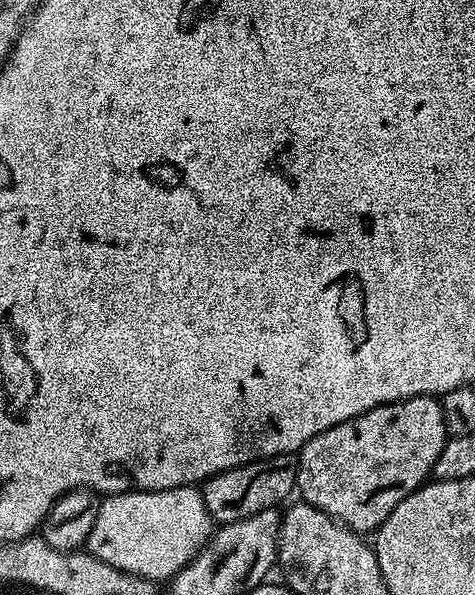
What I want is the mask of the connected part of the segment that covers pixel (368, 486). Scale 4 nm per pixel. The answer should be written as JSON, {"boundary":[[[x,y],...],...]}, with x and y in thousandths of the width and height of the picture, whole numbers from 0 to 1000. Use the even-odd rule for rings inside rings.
{"boundary":[[[872,666],[863,672],[838,672],[829,679],[802,679],[798,686],[785,686],[766,696],[758,696],[749,703],[741,703],[733,709],[716,709],[707,716],[682,723],[682,729],[665,729],[665,736],[657,736],[636,751],[625,761],[625,825],[632,829],[632,834],[636,827],[634,839],[642,842],[642,845],[655,847],[659,854],[669,854],[682,864],[691,864],[701,874],[709,874],[712,879],[722,881],[728,887],[739,887],[743,894],[756,897],[773,897],[771,894],[785,896],[817,871],[817,864],[825,864],[825,857],[834,857],[834,850],[842,850],[842,844],[851,844],[851,837],[859,837],[859,830],[867,830],[878,820],[886,820],[891,813],[907,805],[914,778],[918,776],[918,770],[926,770],[941,738],[931,682],[916,667]]]}

